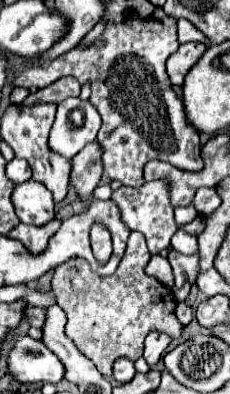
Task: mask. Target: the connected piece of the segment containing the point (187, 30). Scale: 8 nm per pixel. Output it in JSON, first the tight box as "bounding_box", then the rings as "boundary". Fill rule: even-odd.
{"bounding_box":[178,19,208,45],"boundary":[[[186,19],[178,21],[178,43],[186,43],[186,41],[202,41],[204,45],[208,43],[208,37],[204,37],[202,31],[198,31],[192,23],[188,23]]]}

